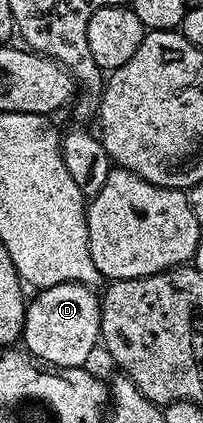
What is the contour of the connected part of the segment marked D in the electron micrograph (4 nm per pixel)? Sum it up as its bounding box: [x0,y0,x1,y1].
[21,283,101,371]

